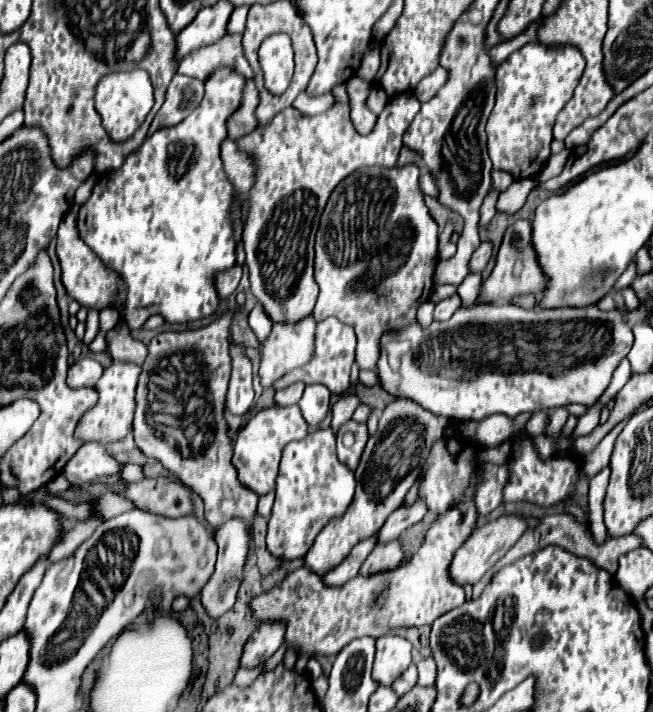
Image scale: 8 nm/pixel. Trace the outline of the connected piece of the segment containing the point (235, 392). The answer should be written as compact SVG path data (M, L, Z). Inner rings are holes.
M234 344L230 346L232 378L230 378L230 386L228 386L228 394L226 394L226 408L230 408L230 412L236 416L246 414L254 400L252 364L242 352L244 352L244 348L234 346Z

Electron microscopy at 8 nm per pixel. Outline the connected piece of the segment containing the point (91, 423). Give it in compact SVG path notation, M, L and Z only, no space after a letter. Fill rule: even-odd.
M112 362L108 370L104 370L100 382L96 382L98 402L92 410L84 414L84 418L78 424L76 436L84 442L98 442L98 444L112 444L122 440L130 426L132 426L132 414L134 414L134 394L136 394L136 382L140 376L140 366L132 362ZM116 366L116 368L114 368Z

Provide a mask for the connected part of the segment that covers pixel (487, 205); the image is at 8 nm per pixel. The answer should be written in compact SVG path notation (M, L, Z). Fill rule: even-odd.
M492 188L488 190L488 198L484 198L482 206L480 206L480 226L486 226L494 214L496 214L496 198L498 198L498 190Z

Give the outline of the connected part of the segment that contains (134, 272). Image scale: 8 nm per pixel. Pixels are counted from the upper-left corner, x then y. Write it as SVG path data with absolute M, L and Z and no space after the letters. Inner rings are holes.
M228 66L216 68L208 76L208 80L204 84L204 102L200 102L200 106L188 118L184 118L180 124L170 126L170 128L162 128L156 134L148 136L144 140L144 144L134 154L130 154L130 158L126 158L126 162L122 164L120 170L108 172L104 176L100 176L96 180L92 196L86 200L86 204L80 206L80 212L78 212L78 232L80 232L80 238L96 252L96 256L100 256L100 260L108 268L118 270L122 274L122 278L126 280L128 298L126 298L126 306L124 306L124 316L126 316L126 322L128 322L130 330L142 328L142 324L150 316L154 316L154 314L164 316L166 322L192 322L192 320L210 316L218 308L220 298L218 298L218 294L214 290L214 274L218 274L222 270L228 270L228 268L232 268L236 264L236 240L234 240L234 228L232 228L230 210L232 210L232 202L240 200L240 194L236 192L236 188L232 186L232 182L228 180L228 176L224 172L224 166L222 166L222 160L220 160L220 146L222 146L222 142L228 136L228 118L236 112L236 108L242 102L244 86L246 86L246 78L240 72L236 72L234 68L228 68Z

